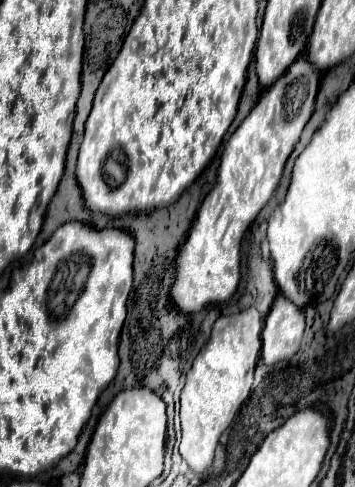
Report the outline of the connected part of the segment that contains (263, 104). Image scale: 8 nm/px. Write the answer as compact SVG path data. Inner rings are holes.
M300 56L290 64L290 70L262 94L258 104L224 146L216 186L202 202L192 230L182 250L178 250L172 298L174 306L182 312L200 312L206 304L224 302L236 292L240 282L242 236L276 192L284 164L312 116L318 84L318 70L306 56Z

